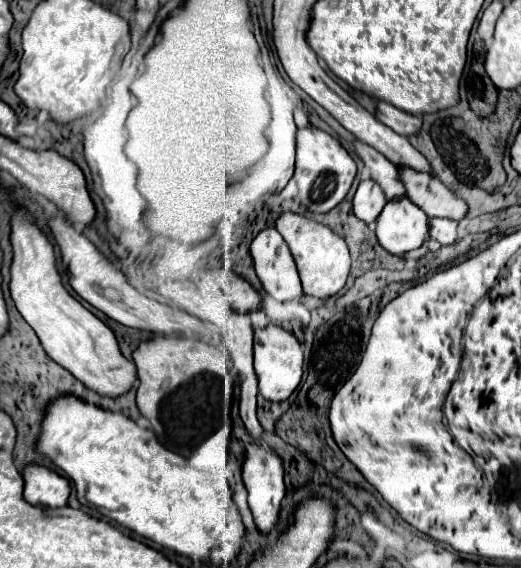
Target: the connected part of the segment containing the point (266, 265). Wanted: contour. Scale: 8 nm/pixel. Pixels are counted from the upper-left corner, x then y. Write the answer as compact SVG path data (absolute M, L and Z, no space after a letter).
M275 228L263 230L251 242L251 256L255 260L255 272L263 284L263 290L271 298L289 302L303 296L293 256Z

